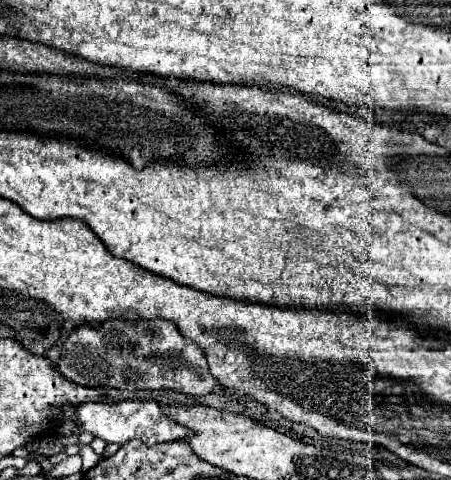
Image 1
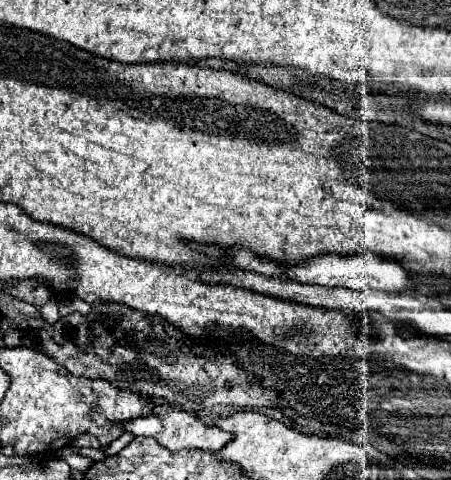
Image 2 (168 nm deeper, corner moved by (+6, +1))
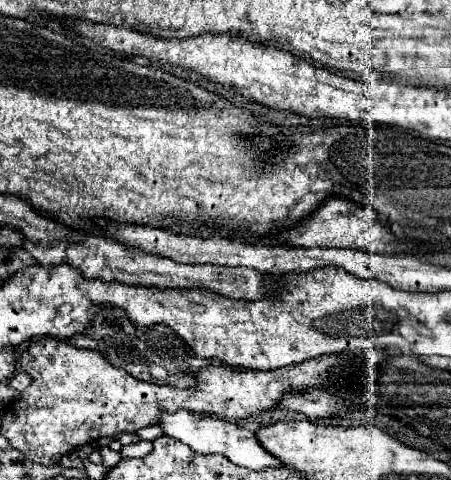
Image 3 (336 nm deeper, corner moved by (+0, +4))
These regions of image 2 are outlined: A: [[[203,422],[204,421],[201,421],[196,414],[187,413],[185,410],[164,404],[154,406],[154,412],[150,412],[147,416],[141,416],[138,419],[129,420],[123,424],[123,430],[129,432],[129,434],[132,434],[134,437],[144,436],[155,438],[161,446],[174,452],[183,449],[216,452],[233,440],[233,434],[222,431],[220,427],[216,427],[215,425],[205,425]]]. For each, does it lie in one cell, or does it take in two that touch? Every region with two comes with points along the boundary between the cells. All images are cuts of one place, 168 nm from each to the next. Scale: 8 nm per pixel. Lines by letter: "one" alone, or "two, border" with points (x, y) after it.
A: one

